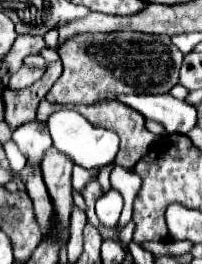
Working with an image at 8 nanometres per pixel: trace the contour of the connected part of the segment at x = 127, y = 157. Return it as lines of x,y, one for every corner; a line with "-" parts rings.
117,100
93,106
73,106
73,110
83,114
93,126
117,132
121,148
117,152
115,164
119,166
133,168
157,140
157,136
147,130
145,118

